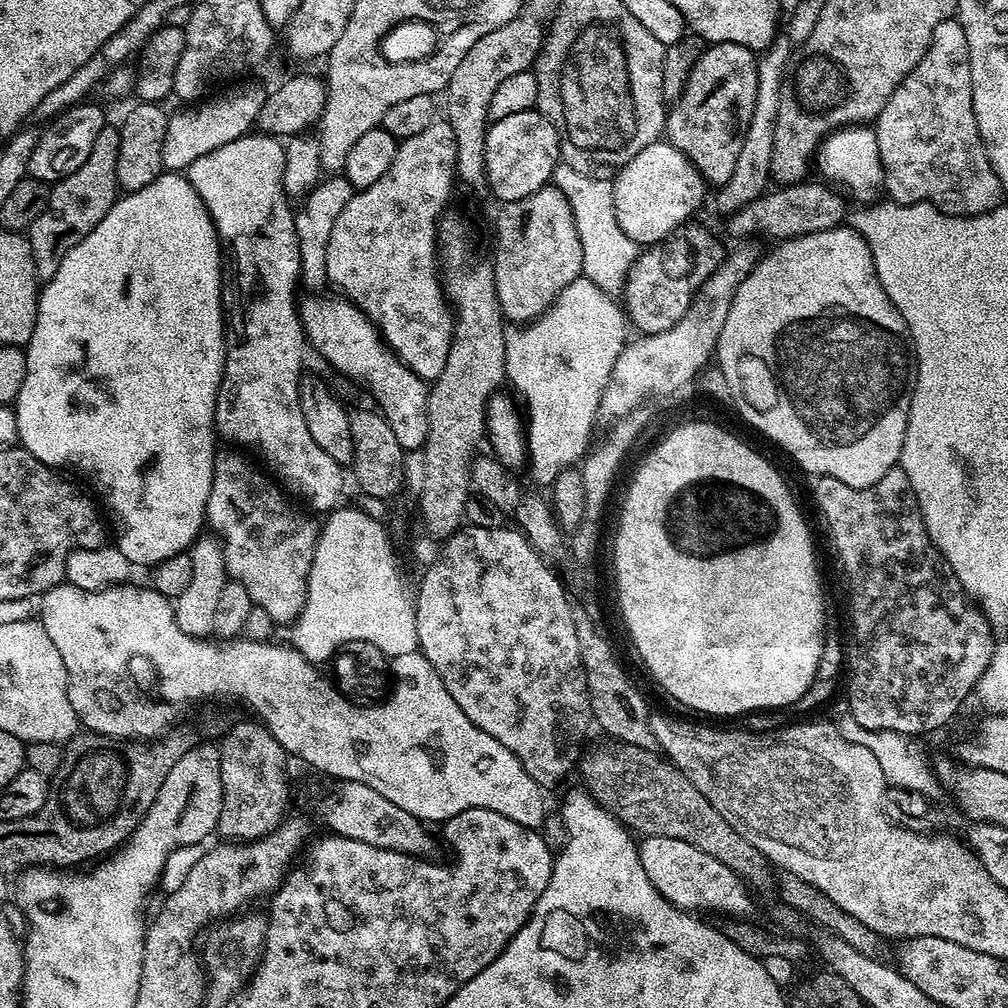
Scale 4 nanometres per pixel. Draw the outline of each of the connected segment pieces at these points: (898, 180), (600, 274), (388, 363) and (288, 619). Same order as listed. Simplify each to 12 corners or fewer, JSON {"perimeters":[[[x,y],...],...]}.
{"perimeters":[[[944,21],[874,121],[884,192],[1001,203],[970,46]],[[563,162],[551,183],[570,202],[582,276],[619,297],[642,248],[626,238],[612,180]],[[351,300],[298,304],[309,345],[423,449],[428,389]],[[217,451],[206,524],[225,573],[288,626],[318,524],[243,451]]]}

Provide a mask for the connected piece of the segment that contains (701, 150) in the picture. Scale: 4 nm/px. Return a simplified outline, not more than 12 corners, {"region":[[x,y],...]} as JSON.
{"region":[[705,47],[667,109],[667,143],[724,184],[754,114],[756,62]]}

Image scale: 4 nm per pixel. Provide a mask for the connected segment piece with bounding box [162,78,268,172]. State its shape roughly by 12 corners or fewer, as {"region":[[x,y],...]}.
{"region":[[248,79],[169,115],[167,171],[247,135],[268,90]]}

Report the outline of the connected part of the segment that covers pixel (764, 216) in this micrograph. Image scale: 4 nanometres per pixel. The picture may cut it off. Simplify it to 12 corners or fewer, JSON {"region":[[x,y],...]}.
{"region":[[786,184],[730,218],[732,232],[777,241],[839,228],[835,187]]}

